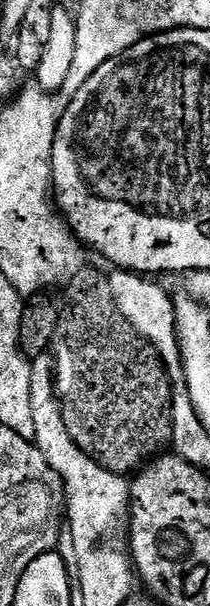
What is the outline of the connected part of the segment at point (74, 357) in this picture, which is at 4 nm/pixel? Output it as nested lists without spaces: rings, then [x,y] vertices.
[[[92,267],[83,268],[73,279],[64,284],[63,292],[65,294],[59,297],[61,306],[59,327],[55,327],[55,339],[51,350],[51,357],[55,362],[55,397],[57,393],[58,399],[61,400],[59,416],[63,419],[69,438],[87,456],[95,459],[95,463],[99,463],[104,469],[112,473],[132,474],[134,471],[140,470],[150,459],[156,458],[164,450],[161,448],[164,445],[166,448],[167,442],[173,436],[173,384],[169,382],[169,371],[165,367],[163,358],[155,351],[155,347],[151,347],[149,340],[143,335],[139,335],[139,331],[135,331],[135,327],[131,327],[131,323],[127,323],[123,311],[119,311],[119,307],[115,303],[115,295],[111,295],[108,272],[100,273],[99,270],[92,269]]]

